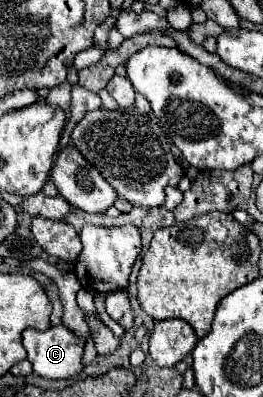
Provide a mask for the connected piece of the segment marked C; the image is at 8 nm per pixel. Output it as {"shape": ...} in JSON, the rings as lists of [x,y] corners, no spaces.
{"shape":[[[51,326],[45,332],[27,328],[23,332],[27,360],[37,376],[49,380],[65,380],[83,370],[81,356],[85,340],[77,338],[67,326]]]}

